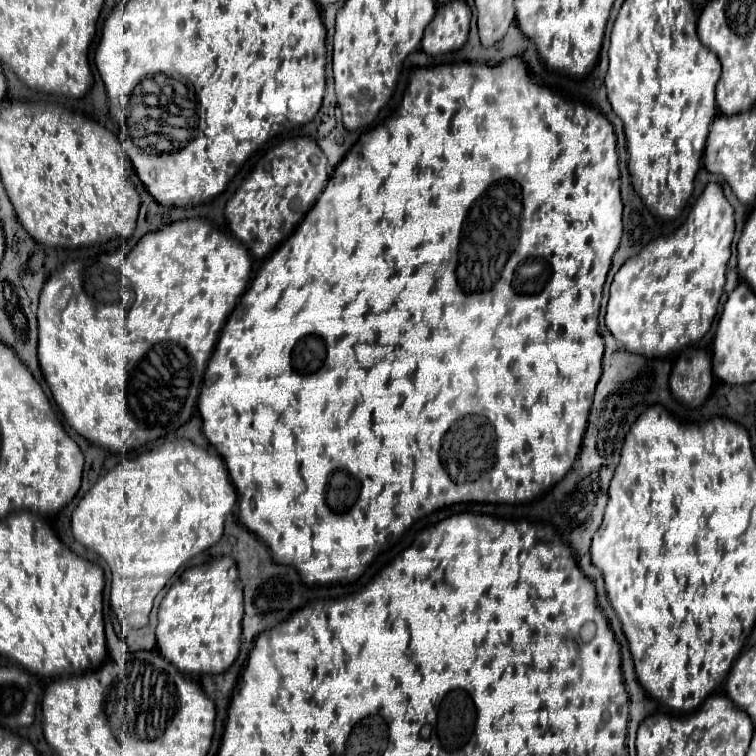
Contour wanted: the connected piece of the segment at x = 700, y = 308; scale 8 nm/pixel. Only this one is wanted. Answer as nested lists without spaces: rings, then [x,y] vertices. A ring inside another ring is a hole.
[[[709,183],[697,199],[695,207],[691,209],[687,221],[675,233],[659,237],[659,241],[653,241],[651,245],[643,247],[639,255],[631,257],[631,261],[623,265],[623,269],[615,275],[611,285],[605,325],[625,351],[659,359],[703,339],[703,335],[711,329],[711,323],[717,315],[719,299],[723,295],[733,233],[733,207],[725,199],[721,187],[717,183]]]

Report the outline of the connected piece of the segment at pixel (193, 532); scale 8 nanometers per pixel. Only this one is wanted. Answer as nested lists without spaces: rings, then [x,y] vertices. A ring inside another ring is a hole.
[[[187,439],[165,441],[157,449],[136,457],[126,458],[101,477],[87,495],[79,501],[71,517],[73,537],[95,551],[111,571],[109,603],[119,619],[125,617],[131,629],[141,629],[149,621],[155,595],[167,585],[175,571],[199,555],[201,551],[215,545],[223,535],[225,517],[233,513],[237,502],[235,489],[231,485],[227,467],[219,455],[213,455]]]

